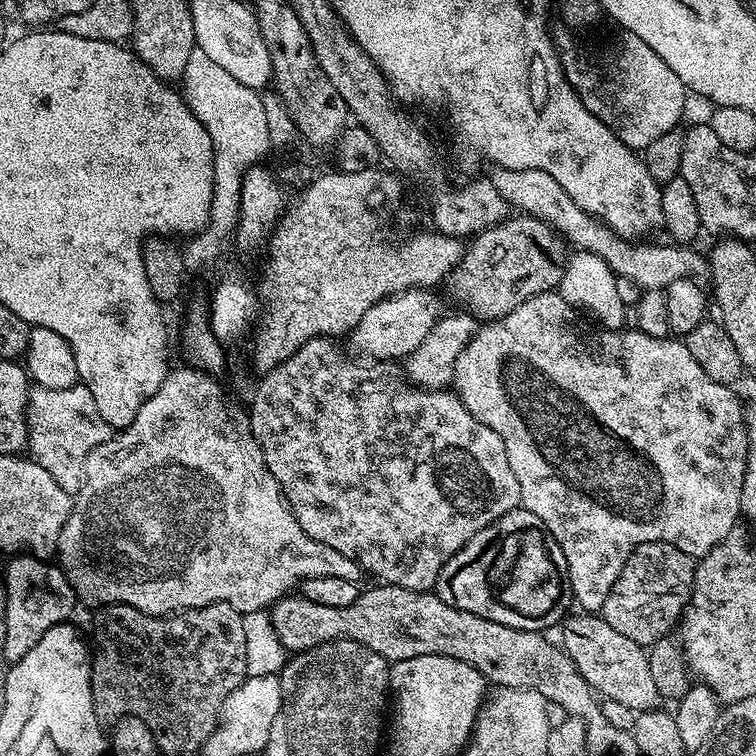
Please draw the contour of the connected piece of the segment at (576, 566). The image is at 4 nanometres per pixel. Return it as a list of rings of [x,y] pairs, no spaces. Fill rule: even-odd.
[[[559,291],[538,294],[522,302],[518,310],[510,310],[510,314],[477,327],[462,354],[458,354],[451,387],[462,406],[466,406],[466,410],[470,410],[470,414],[478,418],[482,426],[490,426],[490,430],[502,438],[506,446],[506,458],[510,458],[510,470],[514,470],[514,478],[518,478],[521,505],[530,514],[542,518],[548,533],[556,539],[558,546],[562,546],[562,554],[566,554],[573,601],[581,604],[585,613],[596,614],[603,609],[614,582],[618,582],[618,574],[622,574],[622,566],[626,566],[630,554],[638,546],[662,542],[682,550],[687,556],[699,558],[714,550],[714,546],[718,546],[733,532],[737,527],[736,518],[738,520],[742,514],[740,503],[742,482],[746,478],[748,443],[744,425],[745,405],[740,404],[729,385],[719,384],[714,382],[714,378],[709,378],[706,370],[694,362],[690,350],[679,339],[647,336],[639,330],[626,332],[609,331],[600,326],[591,328],[587,322],[579,311],[563,300]]]

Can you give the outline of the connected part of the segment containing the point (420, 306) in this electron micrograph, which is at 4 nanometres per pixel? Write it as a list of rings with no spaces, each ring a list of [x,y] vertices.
[[[412,288],[409,292],[379,300],[370,310],[366,310],[366,314],[362,314],[362,322],[358,322],[358,326],[350,333],[353,354],[365,356],[368,360],[403,361],[420,345],[422,338],[430,334],[442,315],[440,300],[434,293],[427,288]]]

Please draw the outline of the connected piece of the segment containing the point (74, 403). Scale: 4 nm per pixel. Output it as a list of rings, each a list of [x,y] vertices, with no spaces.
[[[77,382],[68,389],[47,389],[33,383],[28,389],[28,442],[26,452],[31,459],[38,462],[44,470],[49,471],[50,478],[72,494],[77,491],[76,471],[84,464],[84,459],[95,448],[100,448],[114,435],[111,424],[98,414],[94,394],[83,382]]]

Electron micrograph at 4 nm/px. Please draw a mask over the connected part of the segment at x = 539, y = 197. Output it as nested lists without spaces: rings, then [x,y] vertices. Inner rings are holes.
[[[496,168],[491,173],[492,185],[506,198],[509,209],[520,214],[527,214],[546,222],[556,232],[561,240],[567,242],[573,249],[597,255],[602,262],[609,265],[616,276],[625,276],[641,290],[667,290],[670,282],[685,278],[707,277],[708,258],[702,251],[695,252],[692,246],[673,246],[671,243],[644,244],[648,242],[633,242],[631,239],[619,236],[613,228],[591,216],[582,206],[550,178],[544,170],[510,170]],[[572,244],[573,246],[572,246]],[[672,247],[672,248],[671,248]]]

